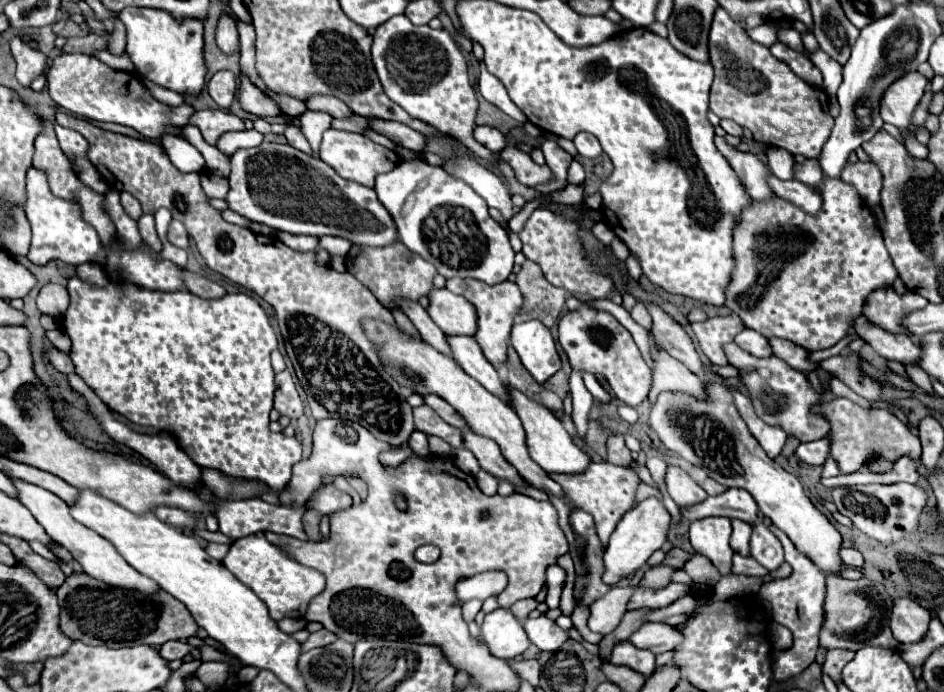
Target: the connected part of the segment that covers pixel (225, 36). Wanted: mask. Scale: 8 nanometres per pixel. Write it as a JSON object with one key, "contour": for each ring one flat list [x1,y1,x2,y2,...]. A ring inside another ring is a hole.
{"contour":[[220,16,218,20,218,28,216,28,216,44,224,54,238,54,240,52,240,38,238,38,238,30,236,24,230,16]]}

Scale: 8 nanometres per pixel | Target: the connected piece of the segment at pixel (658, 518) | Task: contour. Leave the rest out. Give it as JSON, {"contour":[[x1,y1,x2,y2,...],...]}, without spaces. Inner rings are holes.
{"contour":[[650,496,642,502,638,502,634,508,630,508,630,512,626,512,622,516,616,530,610,536,610,542,608,542,608,548,604,554,604,566,606,566,604,582,616,584,620,578,632,576,636,570,640,570,646,564,646,560,654,554,654,550,662,548,662,544,666,542,670,520,672,520,670,512,662,504,662,500,656,496]]}

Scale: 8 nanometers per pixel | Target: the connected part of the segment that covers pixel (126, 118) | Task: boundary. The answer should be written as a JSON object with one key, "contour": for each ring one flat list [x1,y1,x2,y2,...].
{"contour":[[88,54,56,56,46,78,48,78,48,92,58,106,90,120,130,126,138,130,144,138,158,140,162,132,178,134,176,128,186,126,188,118,196,112,194,106,190,104,182,104,178,108,160,104,156,98,152,98,152,94,140,84,140,80,134,74,112,70,110,66,102,64,96,56]]}

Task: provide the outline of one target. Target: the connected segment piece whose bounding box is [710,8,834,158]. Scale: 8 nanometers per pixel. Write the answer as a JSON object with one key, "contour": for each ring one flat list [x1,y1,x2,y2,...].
{"contour":[[718,8,710,30,710,64,714,66,714,84,710,108,718,118,730,118,748,128,754,140,786,148,790,154,818,158,828,140,834,118,822,104,822,90,808,86,784,62,776,60,770,50,754,42,746,30]]}

